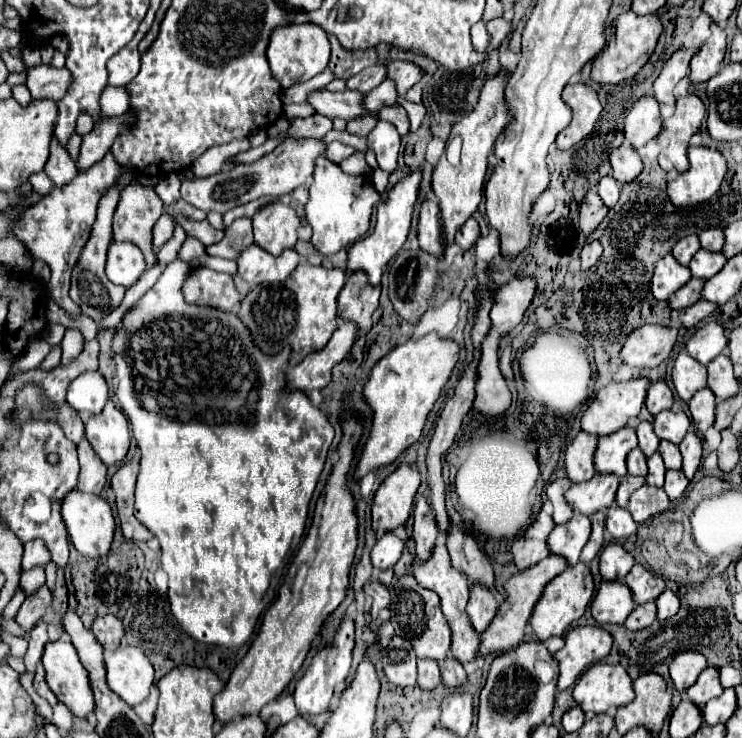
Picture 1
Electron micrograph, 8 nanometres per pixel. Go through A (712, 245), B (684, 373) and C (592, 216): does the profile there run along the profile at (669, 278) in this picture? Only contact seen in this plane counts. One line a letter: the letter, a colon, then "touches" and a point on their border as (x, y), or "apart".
A: apart
B: apart
C: apart

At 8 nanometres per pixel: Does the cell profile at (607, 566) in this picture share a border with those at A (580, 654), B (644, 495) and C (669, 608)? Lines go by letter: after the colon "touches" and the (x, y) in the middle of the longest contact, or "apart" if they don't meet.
A: apart
B: apart
C: apart

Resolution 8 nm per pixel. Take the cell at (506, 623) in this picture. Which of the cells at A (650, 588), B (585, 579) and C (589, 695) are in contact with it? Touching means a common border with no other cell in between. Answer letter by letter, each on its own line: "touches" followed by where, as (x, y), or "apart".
A: apart
B: touches (543, 593)
C: apart

